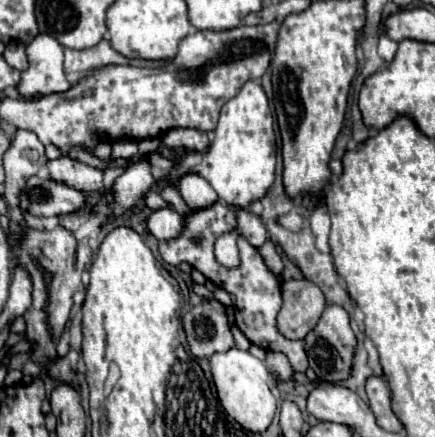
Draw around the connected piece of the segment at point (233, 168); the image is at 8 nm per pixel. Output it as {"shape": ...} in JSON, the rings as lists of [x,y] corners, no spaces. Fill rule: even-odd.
{"shape":[[[248,80],[238,92],[238,96],[234,96],[222,106],[220,120],[214,130],[214,140],[208,152],[202,156],[202,162],[194,168],[194,172],[210,182],[220,200],[224,200],[230,206],[246,208],[250,202],[262,198],[268,192],[268,188],[274,182],[274,168],[274,118],[264,88],[258,82]]]}

